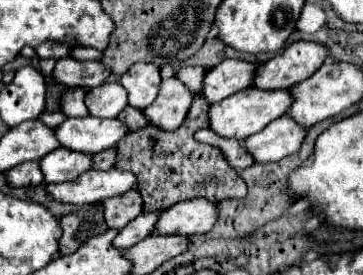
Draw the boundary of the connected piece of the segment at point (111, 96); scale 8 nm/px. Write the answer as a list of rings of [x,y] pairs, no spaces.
[[[107,82],[103,86],[91,88],[85,96],[85,104],[91,116],[97,118],[117,118],[127,106],[127,90],[119,82]]]

